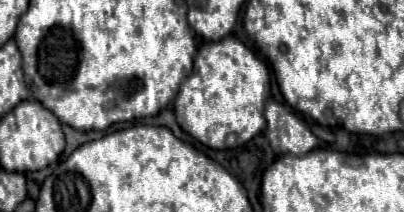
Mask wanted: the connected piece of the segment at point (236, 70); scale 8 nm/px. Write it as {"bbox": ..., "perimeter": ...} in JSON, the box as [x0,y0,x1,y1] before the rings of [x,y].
{"bbox":[173,36,268,150],"perimeter":[[[227,36],[219,42],[205,42],[199,48],[193,74],[183,80],[173,110],[177,124],[187,134],[207,148],[223,150],[227,134],[237,134],[237,140],[245,144],[265,130],[263,108],[268,96],[267,66],[235,36]]]}

